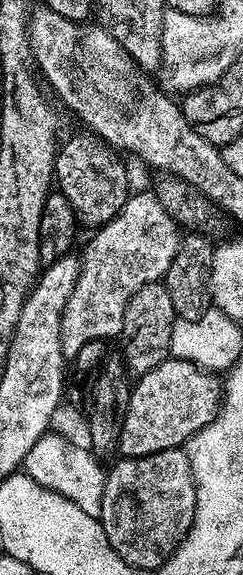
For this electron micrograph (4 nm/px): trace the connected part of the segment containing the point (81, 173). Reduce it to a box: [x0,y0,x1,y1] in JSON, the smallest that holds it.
[55,134,129,226]

